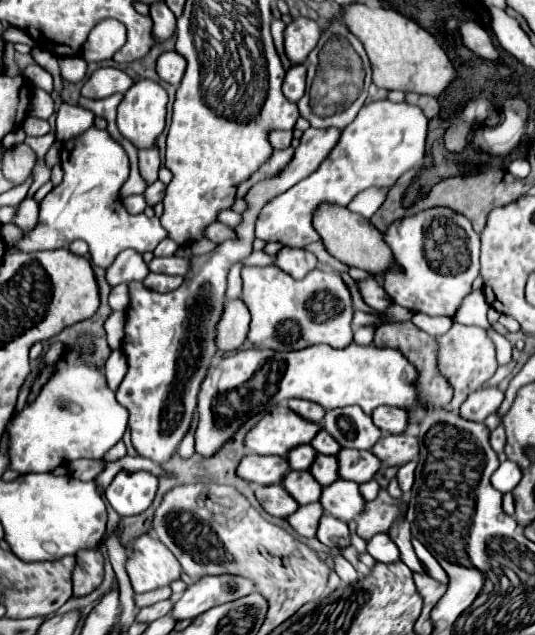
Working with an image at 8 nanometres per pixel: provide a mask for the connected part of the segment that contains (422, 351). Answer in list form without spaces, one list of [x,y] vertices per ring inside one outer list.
[[[404,321],[404,323],[390,323],[390,325],[380,325],[378,331],[376,331],[376,337],[374,337],[374,345],[378,347],[392,347],[392,349],[398,349],[402,351],[410,363],[416,365],[418,369],[418,391],[422,397],[422,401],[426,401],[430,407],[446,407],[450,401],[452,401],[452,385],[448,385],[448,379],[440,373],[438,369],[438,357],[436,357],[436,339],[430,337],[428,333],[420,331],[412,321]]]

